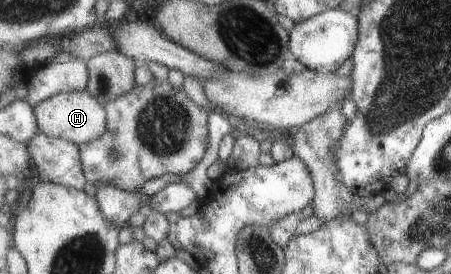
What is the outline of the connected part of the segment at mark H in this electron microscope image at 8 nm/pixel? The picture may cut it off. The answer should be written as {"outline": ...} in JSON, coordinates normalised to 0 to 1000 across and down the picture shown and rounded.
{"outline":[[[142,332],[111,365],[73,391],[84,434],[84,471],[100,493],[160,515],[173,533],[217,507],[235,485],[237,401],[200,332]]]}

